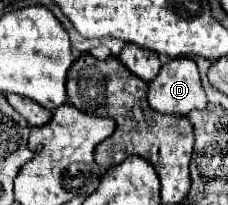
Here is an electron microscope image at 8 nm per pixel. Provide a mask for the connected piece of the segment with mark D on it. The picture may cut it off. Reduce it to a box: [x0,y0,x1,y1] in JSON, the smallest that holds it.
[148,59,208,115]

